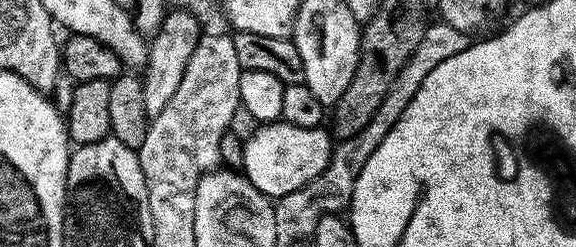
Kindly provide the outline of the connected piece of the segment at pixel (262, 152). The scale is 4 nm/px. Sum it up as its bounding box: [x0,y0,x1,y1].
[241,122,334,198]

